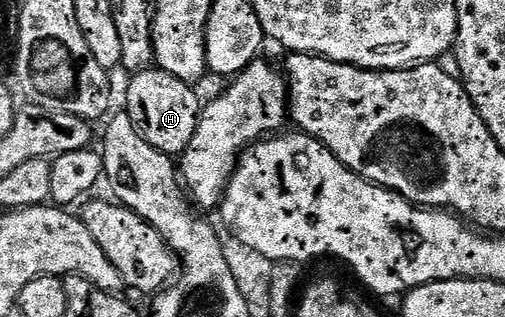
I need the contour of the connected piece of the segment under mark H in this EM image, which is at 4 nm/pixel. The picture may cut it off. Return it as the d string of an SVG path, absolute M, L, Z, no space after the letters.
M159 68L140 70L127 79L128 95L124 102L129 120L139 134L154 148L163 154L183 155L184 150L194 140L194 132L198 128L202 101L195 94L189 83L178 80L178 76L170 76L170 72Z

